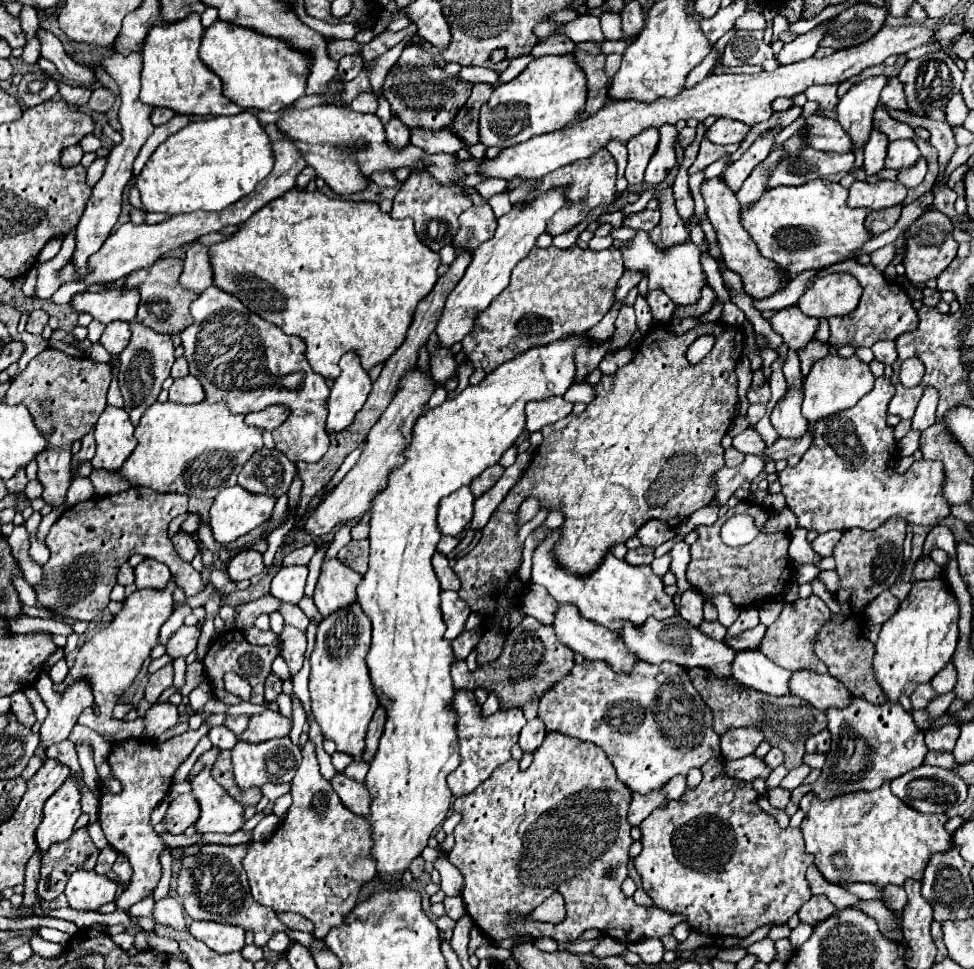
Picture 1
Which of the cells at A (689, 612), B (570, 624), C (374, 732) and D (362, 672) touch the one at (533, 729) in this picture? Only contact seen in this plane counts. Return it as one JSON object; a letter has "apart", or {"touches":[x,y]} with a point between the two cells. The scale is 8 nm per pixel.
{"A":"apart","B":"apart","C":"apart","D":"apart"}

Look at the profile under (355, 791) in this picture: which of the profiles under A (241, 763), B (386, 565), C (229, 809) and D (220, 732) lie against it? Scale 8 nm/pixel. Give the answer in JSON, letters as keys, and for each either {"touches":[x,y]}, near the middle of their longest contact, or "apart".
{"A":"apart","B":{"touches":[370,798]},"C":"apart","D":"apart"}

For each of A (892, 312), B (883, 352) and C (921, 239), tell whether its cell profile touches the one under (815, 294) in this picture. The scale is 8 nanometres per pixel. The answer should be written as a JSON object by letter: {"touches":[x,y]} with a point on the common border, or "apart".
{"A":{"touches":[859,299]},"B":"apart","C":"apart"}

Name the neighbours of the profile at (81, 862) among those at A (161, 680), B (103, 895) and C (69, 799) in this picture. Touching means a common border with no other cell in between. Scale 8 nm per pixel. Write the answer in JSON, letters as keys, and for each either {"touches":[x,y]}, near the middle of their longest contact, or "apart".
{"A":"apart","B":{"touches":[71,875]},"C":{"touches":[58,842]}}

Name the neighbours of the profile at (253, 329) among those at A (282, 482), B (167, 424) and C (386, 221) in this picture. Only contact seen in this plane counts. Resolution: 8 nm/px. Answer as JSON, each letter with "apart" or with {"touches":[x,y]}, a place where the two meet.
{"A":{"touches":[285,455]},"B":{"touches":[224,404]},"C":{"touches":[273,324]}}

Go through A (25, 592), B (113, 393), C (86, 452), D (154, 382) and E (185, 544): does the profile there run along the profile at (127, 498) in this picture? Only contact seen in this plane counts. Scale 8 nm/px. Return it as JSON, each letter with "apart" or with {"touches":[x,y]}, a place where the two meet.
{"A":{"touches":[37,597]},"B":"apart","C":"apart","D":"apart","E":{"touches":[177,552]}}

